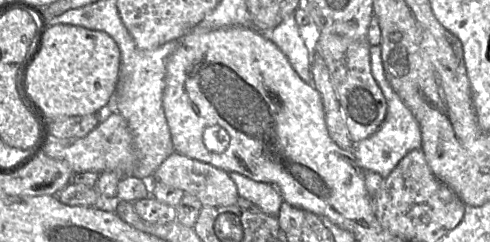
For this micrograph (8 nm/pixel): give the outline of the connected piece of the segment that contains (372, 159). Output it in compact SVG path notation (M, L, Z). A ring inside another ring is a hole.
M379 45L370 47L370 61L372 75L387 102L387 114L383 123L373 135L354 145L354 154L363 170L376 172L385 179L409 152L422 147L422 136L419 123L411 110L404 104L386 79L382 62L382 49Z

